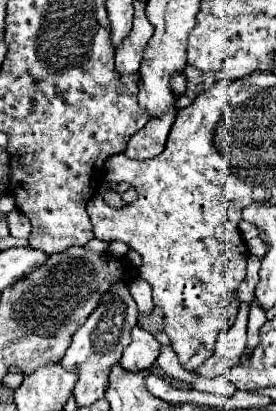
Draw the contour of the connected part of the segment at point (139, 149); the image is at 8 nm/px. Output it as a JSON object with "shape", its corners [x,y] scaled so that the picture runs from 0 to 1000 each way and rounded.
{"shape":[[[605,280],[605,290],[547,290],[511,319],[496,319],[475,333],[475,348],[460,353],[453,377],[467,387],[547,387],[576,377],[598,363],[598,343],[612,328],[612,314],[627,304],[627,280]]]}

